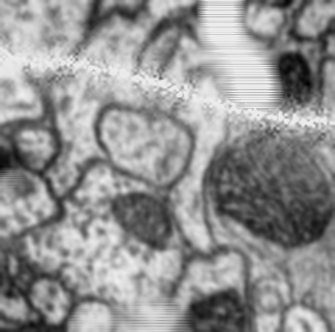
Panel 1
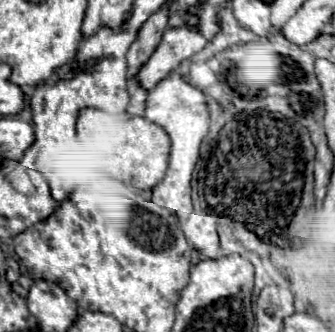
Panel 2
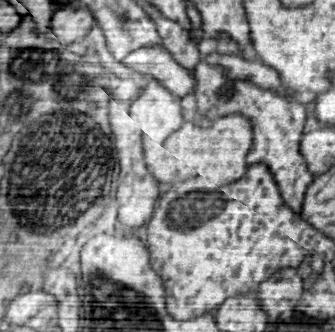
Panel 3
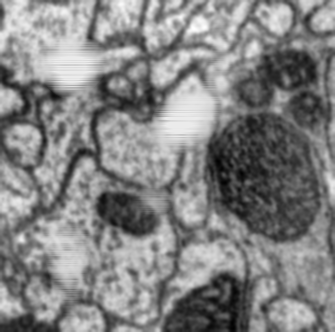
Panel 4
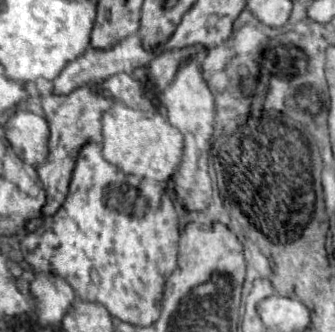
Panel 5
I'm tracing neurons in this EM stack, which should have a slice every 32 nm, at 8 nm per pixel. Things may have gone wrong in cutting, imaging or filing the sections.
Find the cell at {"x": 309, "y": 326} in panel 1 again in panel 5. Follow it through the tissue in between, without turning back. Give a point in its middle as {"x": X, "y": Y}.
{"x": 283, "y": 315}

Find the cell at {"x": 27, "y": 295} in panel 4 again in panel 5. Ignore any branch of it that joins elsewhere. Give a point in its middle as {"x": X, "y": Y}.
{"x": 53, "y": 296}

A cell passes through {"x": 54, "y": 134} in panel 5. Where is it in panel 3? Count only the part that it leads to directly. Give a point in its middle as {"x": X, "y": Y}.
{"x": 277, "y": 121}

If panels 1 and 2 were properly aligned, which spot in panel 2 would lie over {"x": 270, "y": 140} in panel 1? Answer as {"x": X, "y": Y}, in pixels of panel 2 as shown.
{"x": 256, "y": 124}

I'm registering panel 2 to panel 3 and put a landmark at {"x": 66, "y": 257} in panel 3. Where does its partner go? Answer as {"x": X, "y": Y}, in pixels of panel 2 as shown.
{"x": 270, "y": 275}

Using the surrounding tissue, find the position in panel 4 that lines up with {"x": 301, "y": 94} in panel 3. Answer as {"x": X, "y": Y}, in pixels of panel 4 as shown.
{"x": 43, "y": 87}

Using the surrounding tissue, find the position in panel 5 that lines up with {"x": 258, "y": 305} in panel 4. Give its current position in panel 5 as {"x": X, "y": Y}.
{"x": 252, "y": 305}

